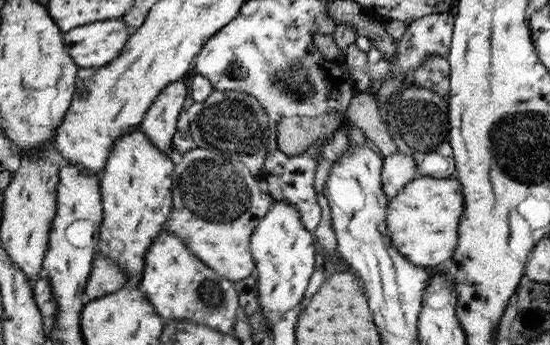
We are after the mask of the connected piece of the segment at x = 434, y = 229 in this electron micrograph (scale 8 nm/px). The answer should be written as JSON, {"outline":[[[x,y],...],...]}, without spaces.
{"outline":[[[422,175],[411,180],[389,203],[388,229],[393,246],[413,265],[442,268],[456,253],[465,207],[464,186],[455,175],[445,179]]]}

